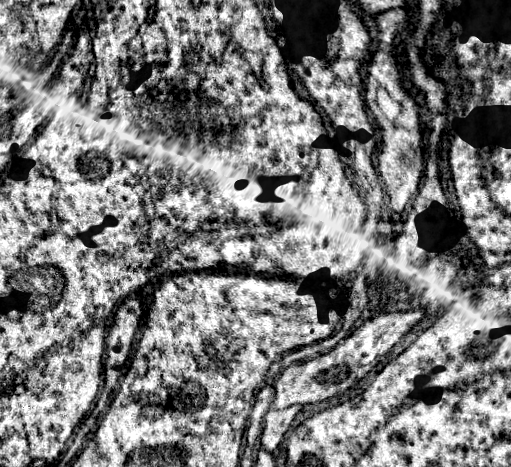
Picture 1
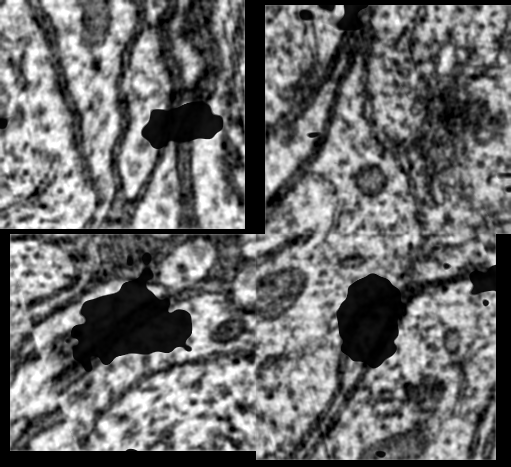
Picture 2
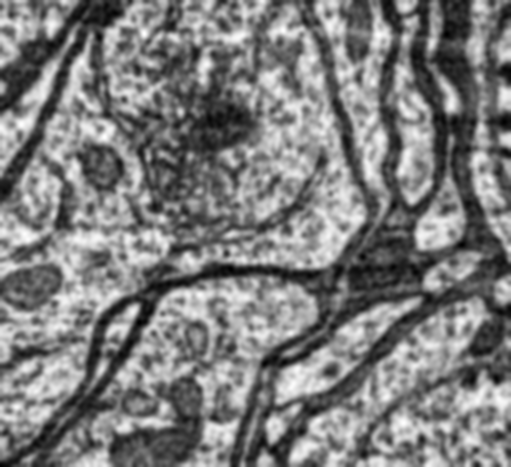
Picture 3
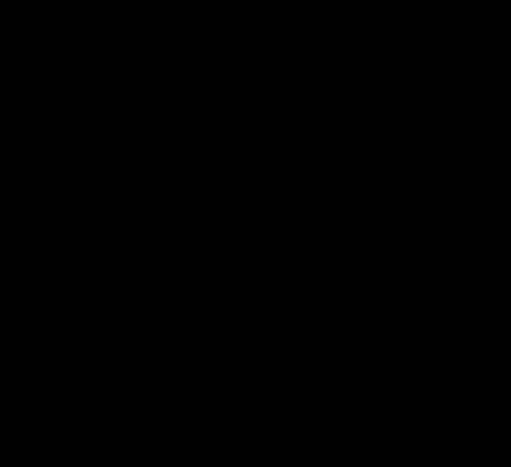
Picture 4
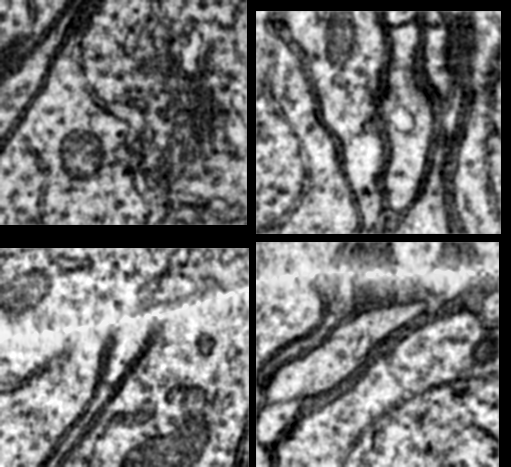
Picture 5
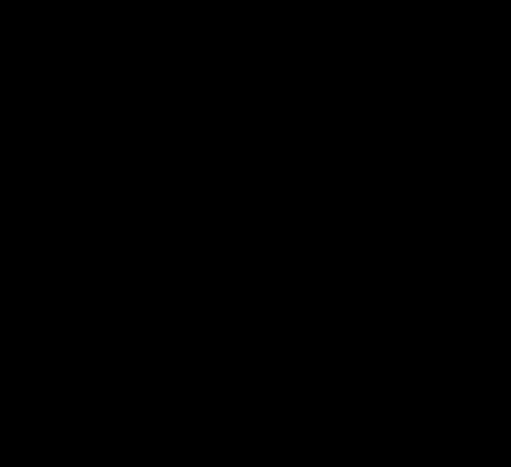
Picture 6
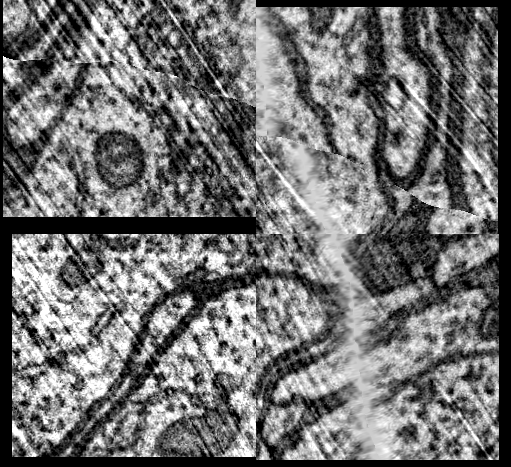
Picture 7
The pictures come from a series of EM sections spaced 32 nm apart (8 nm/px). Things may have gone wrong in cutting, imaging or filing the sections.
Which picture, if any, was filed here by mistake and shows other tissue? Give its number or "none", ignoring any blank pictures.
none

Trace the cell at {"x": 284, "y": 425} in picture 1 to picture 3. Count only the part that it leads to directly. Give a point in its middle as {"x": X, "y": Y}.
{"x": 278, "y": 422}

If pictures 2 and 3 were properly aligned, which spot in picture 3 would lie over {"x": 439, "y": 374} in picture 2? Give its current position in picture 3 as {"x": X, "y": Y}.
{"x": 191, "y": 378}

